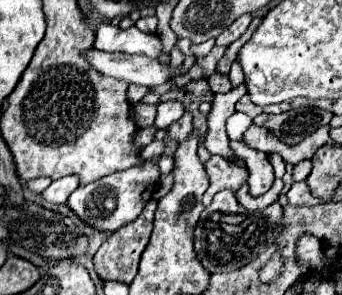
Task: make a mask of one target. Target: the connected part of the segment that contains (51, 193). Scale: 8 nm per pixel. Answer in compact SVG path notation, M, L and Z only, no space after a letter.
M76 175L56 179L56 181L52 181L52 185L46 187L40 195L42 195L48 203L60 205L60 203L64 203L64 201L68 199L68 195L70 195L74 189L78 189L78 181L76 181L76 179L78 179Z

